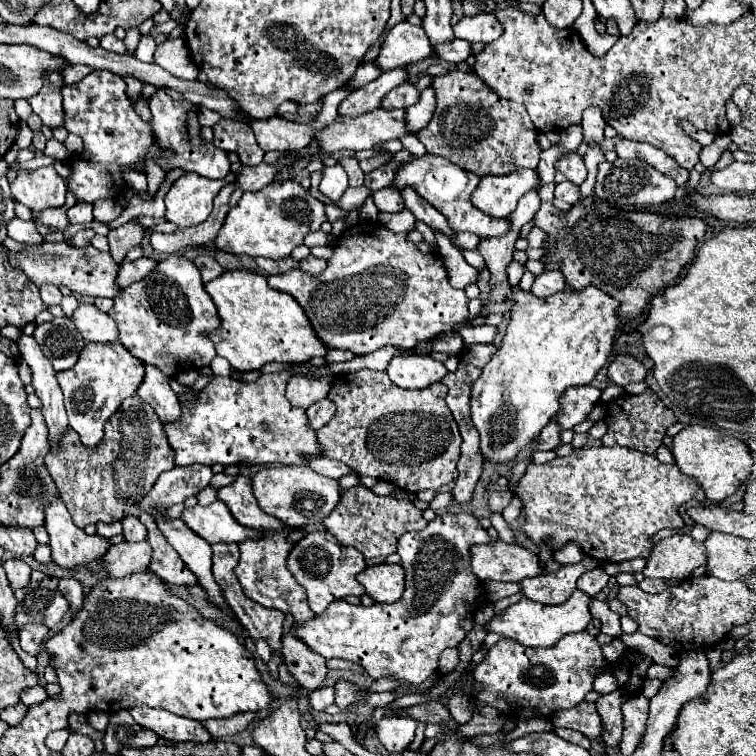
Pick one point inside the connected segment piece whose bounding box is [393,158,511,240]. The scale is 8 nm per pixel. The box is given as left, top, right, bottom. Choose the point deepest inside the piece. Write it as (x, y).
(450, 191)

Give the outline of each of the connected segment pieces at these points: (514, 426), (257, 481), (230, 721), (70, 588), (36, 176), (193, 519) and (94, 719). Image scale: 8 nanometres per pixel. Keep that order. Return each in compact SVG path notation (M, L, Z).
M511 286L513 298L517 304L511 310L511 320L505 332L505 338L499 346L499 352L487 362L479 380L473 384L471 392L471 420L479 430L479 450L483 460L493 464L505 464L517 458L521 450L525 450L531 442L537 440L545 424L557 416L561 410L559 398L571 386L589 384L601 366L607 362L607 356L613 348L613 336L619 326L617 320L617 302L601 292L595 286L589 286L581 292L565 290L557 296L549 296L545 300L523 292L519 286Z
M309 466L263 468L253 476L253 494L263 512L275 516L285 526L303 528L307 524L321 524L333 512L341 496L341 486L337 480L321 476Z
M243 712L243 714L229 716L229 718L205 720L203 726L205 726L205 730L211 732L213 738L223 738L223 736L233 736L233 734L245 730L255 720L257 720L255 712Z
M61 578L61 580L59 580L59 590L63 592L65 600L69 602L69 616L75 618L77 612L81 612L81 608L83 608L83 598L85 598L81 582L75 580L75 578Z
M45 166L31 172L19 172L11 182L11 192L15 200L31 210L61 208L65 206L67 184L53 166Z
M215 500L209 506L197 504L193 508L185 508L185 512L181 514L181 520L195 534L205 538L209 544L217 544L217 542L241 544L245 540L259 540L261 536L265 536L259 530L239 524L229 512L229 508L219 500Z
M90 712L86 717L87 723L97 731L105 731L109 725L109 720L109 713L99 714L97 712Z

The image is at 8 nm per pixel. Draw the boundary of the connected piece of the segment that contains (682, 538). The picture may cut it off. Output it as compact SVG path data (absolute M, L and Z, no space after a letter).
M675 534L657 542L643 570L649 578L685 580L697 566L707 564L707 548L689 534Z

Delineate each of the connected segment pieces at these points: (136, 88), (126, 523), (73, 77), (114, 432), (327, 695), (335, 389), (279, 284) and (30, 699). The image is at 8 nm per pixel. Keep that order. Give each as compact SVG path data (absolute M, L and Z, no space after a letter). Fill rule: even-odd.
M125 76L125 82L127 84L127 94L130 96L132 103L135 104L138 93L143 88L143 84L132 76Z
M127 516L123 522L123 536L127 542L141 542L147 538L147 528L141 524L137 516Z
M75 64L75 66L69 66L69 68L65 68L65 72L63 72L63 82L65 84L75 84L75 82L79 82L79 80L83 80L87 74L91 74L93 72L93 68L89 68L89 66L79 66L79 64Z
M137 394L123 400L119 410L107 420L105 436L97 446L85 446L73 428L67 428L65 434L57 440L57 448L45 456L45 464L61 490L61 498L75 522L75 526L85 528L91 522L119 522L135 504L139 504L153 488L157 476L165 470L175 468L173 448L165 436L165 428L161 426L159 416L145 400L139 400Z
M321 686L309 694L309 702L313 710L325 710L335 702L335 688L333 686Z
M359 370L353 374L337 374L331 386L329 398L335 402L337 412L329 424L325 424L317 434L321 444L325 444L327 456L347 464L359 474L373 476L385 482L391 482L405 492L421 490L439 490L457 478L457 462L461 456L461 434L457 422L451 416L451 410L445 404L447 386L437 382L421 390L403 390L397 388L385 372Z
M379 222L355 224L349 230L345 228L337 238L333 256L319 276L309 276L297 268L285 274L269 276L269 286L299 300L303 310L309 314L313 328L321 334L321 340L325 340L329 348L343 348L355 354L369 354L389 344L415 348L437 334L449 332L455 324L465 322L469 318L469 298L463 290L449 284L441 256L423 254L417 244L407 240L407 234L409 232L397 234Z
M37 684L33 688L25 688L25 692L21 692L21 702L25 706L33 706L33 704L41 704L45 702L49 696L47 696L47 690L43 684Z

